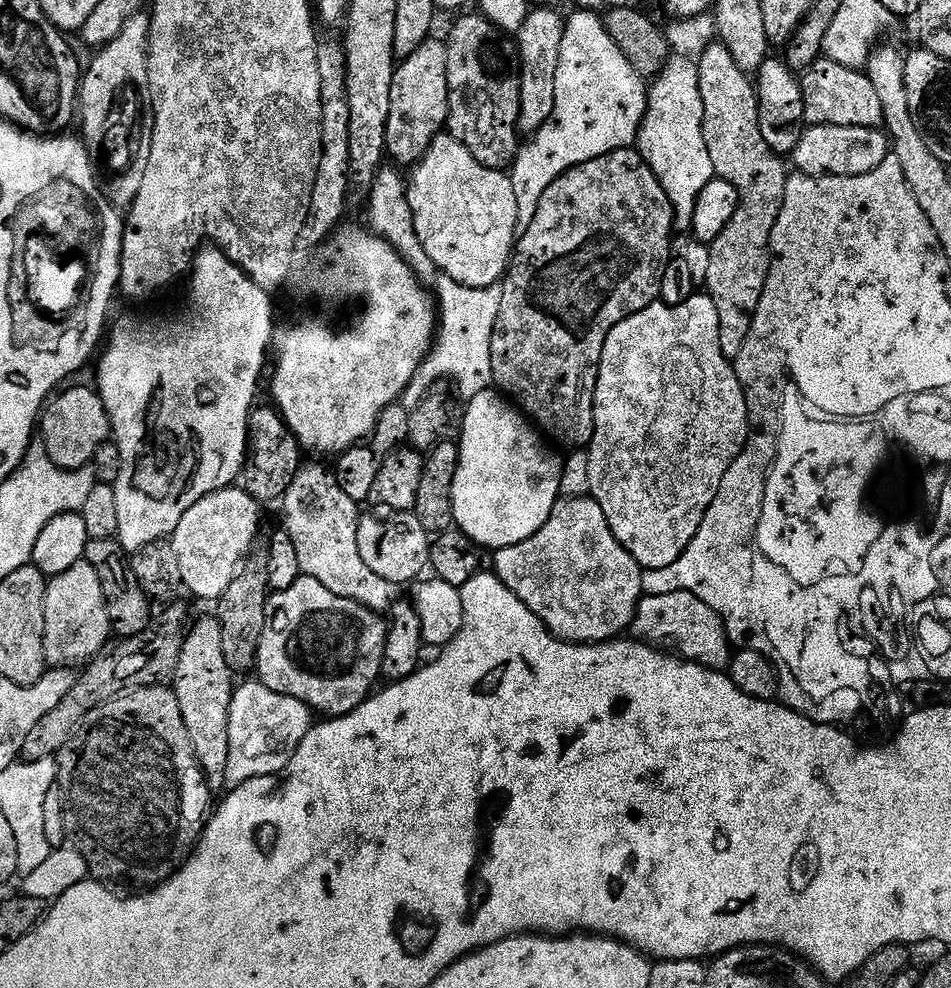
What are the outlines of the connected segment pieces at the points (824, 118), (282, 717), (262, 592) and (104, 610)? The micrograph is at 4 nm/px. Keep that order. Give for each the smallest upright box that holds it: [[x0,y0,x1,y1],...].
[[800,58,884,128],[225,682,313,789],[218,555,270,673],[44,559,112,669]]

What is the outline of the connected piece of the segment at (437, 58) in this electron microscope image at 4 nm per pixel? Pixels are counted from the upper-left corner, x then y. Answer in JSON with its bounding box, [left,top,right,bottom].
[386,38,448,165]

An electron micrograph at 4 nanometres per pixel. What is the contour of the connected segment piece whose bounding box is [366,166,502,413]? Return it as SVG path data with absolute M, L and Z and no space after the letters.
M381 167L374 178L372 187L367 189L368 221L367 227L381 236L410 266L410 270L420 283L434 293L438 305L438 331L432 350L422 362L422 366L414 374L410 386L406 386L402 403L407 412L412 412L428 397L428 393L437 387L439 380L453 380L455 391L461 401L473 400L478 394L489 391L493 387L492 367L490 366L490 338L494 334L494 322L498 318L498 306L502 306L502 287L467 288L454 278L450 278L437 268L434 261L426 254L426 250L418 242L418 234L414 230L414 214L408 201L408 185L405 177L395 172L395 167Z

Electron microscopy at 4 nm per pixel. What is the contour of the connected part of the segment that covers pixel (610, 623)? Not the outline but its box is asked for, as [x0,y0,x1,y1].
[494,495,645,644]

